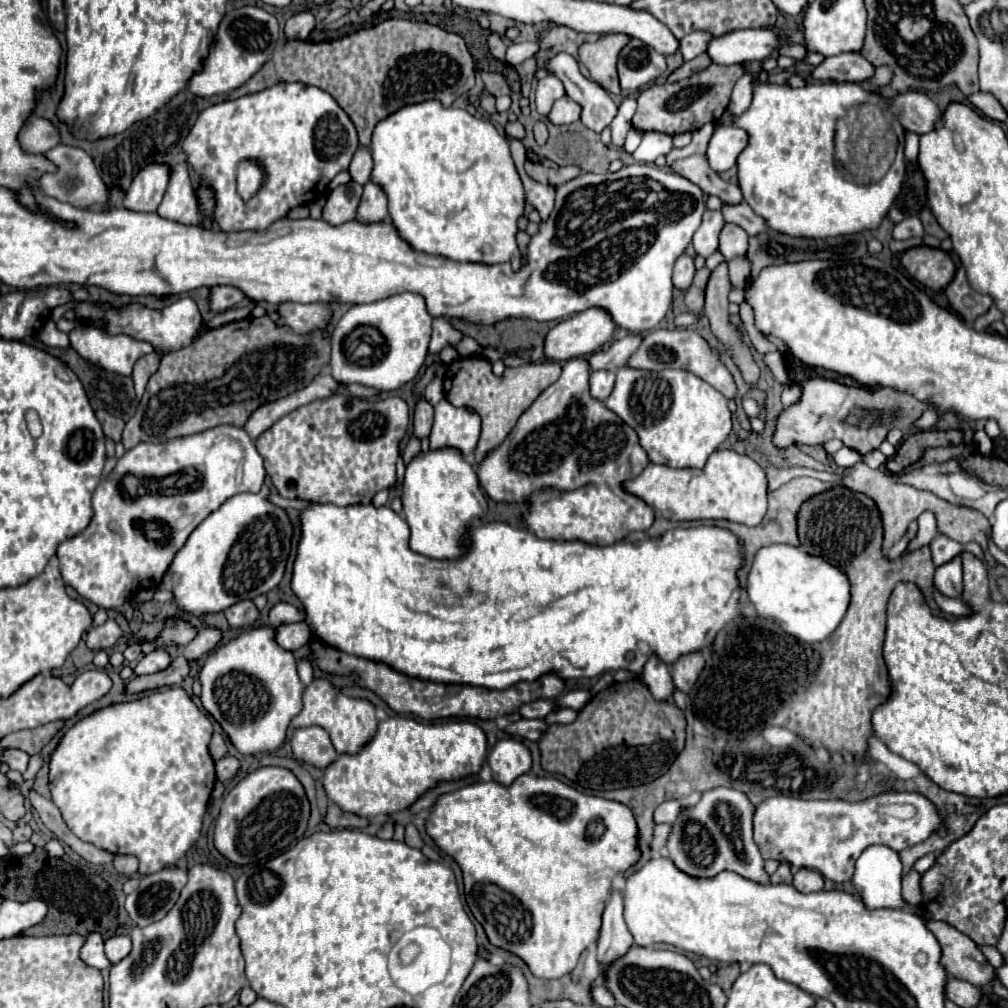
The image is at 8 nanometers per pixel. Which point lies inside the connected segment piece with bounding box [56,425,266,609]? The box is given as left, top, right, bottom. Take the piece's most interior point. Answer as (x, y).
(148, 506)

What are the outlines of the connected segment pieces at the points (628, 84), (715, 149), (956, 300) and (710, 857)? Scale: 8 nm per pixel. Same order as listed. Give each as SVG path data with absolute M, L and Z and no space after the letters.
M630 39L618 57L618 77L622 91L638 91L650 81L658 79L666 71L666 57L660 57L656 49Z
M722 125L714 131L708 145L708 163L716 173L728 171L748 145L748 133L734 125Z
M960 267L952 279L952 283L946 287L946 297L954 311L958 311L966 323L972 323L976 317L988 313L990 305L994 303L992 297L976 293L966 279L966 271Z
M716 787L706 791L694 809L684 809L674 821L666 845L670 859L690 877L714 877L716 873L732 871L756 883L770 883L760 849L752 841L752 813L754 805L736 789Z

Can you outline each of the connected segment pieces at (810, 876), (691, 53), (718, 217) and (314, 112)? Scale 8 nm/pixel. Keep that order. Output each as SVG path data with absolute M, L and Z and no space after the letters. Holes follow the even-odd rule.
M800 869L794 875L792 885L800 891L800 893L814 893L814 891L822 891L824 889L824 877L812 869Z
M696 31L696 33L690 33L690 35L682 37L682 39L680 39L682 59L684 59L684 61L690 61L690 59L698 57L700 53L704 53L710 39L712 39L712 35L706 33L706 31Z
M706 209L704 217L702 217L702 223L696 229L694 239L692 239L694 249L696 249L698 255L708 257L708 255L712 255L718 249L718 235L720 235L722 227L724 227L722 213Z
M282 81L258 93L210 105L198 115L182 147L188 155L188 165L192 171L200 173L202 179L216 189L216 225L226 233L238 233L268 229L268 225L276 223L280 217L286 217L292 207L312 203L320 193L326 191L326 185L336 173L348 169L352 155L358 149L358 135L350 117L344 113L344 109L340 109L330 93L324 93L314 85ZM244 157L260 161L266 171L262 189L248 203L244 203L236 193L236 165Z

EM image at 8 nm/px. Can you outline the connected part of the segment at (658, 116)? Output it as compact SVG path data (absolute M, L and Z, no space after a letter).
M712 63L704 71L694 73L692 77L676 83L662 83L648 87L638 97L638 111L632 119L632 127L638 131L658 131L666 135L678 135L686 131L694 131L704 123L714 123L722 117L728 107L730 93L734 83L746 73L744 65L716 65Z

